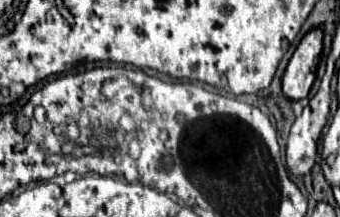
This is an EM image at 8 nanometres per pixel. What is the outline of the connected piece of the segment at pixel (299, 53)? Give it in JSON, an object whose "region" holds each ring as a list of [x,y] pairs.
{"region":[[[317,26],[303,36],[293,52],[287,70],[283,74],[283,92],[291,100],[301,100],[309,94],[315,80],[317,64],[323,52],[323,28]]]}

